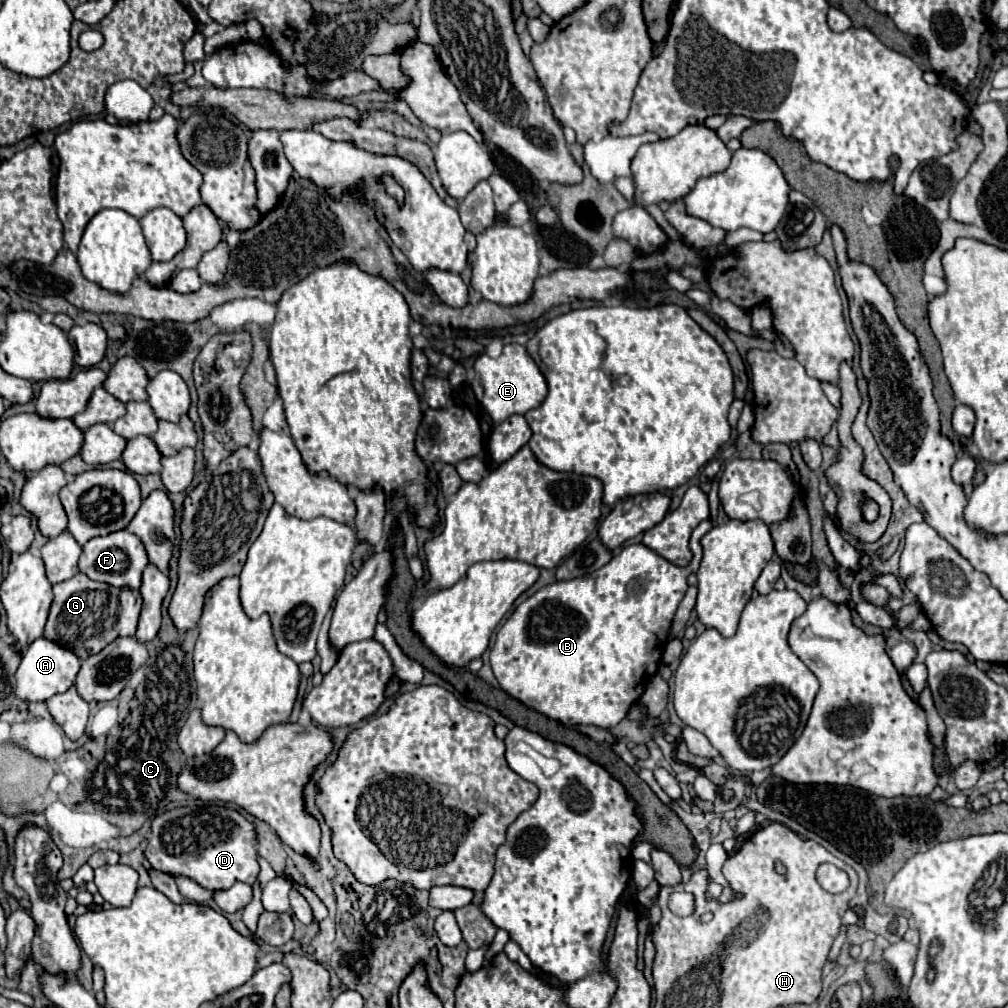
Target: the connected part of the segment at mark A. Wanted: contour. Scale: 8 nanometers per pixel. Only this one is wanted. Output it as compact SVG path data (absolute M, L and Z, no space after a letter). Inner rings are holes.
M46 637L36 639L22 651L22 663L16 673L16 695L24 701L46 701L56 693L64 693L74 685L74 679L80 671L80 657L72 649L64 649Z

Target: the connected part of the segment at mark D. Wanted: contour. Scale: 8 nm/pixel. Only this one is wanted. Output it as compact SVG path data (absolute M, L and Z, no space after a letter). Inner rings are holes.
M192 805L178 807L158 815L152 821L152 835L146 845L146 859L158 871L172 877L188 877L208 891L228 889L234 883L252 885L258 877L258 833L236 809L222 805Z

